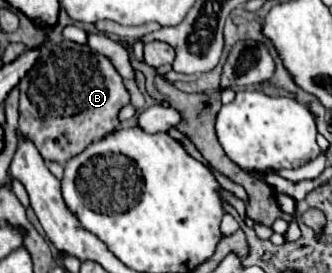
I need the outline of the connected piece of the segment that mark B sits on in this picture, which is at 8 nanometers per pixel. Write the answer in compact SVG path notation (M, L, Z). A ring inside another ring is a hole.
M61 40L59 44L41 50L33 68L19 82L19 92L19 132L37 146L45 160L53 160L59 164L67 164L91 142L111 134L119 126L119 110L131 104L131 96L113 62L97 50L91 50L89 44L77 44L71 40Z

